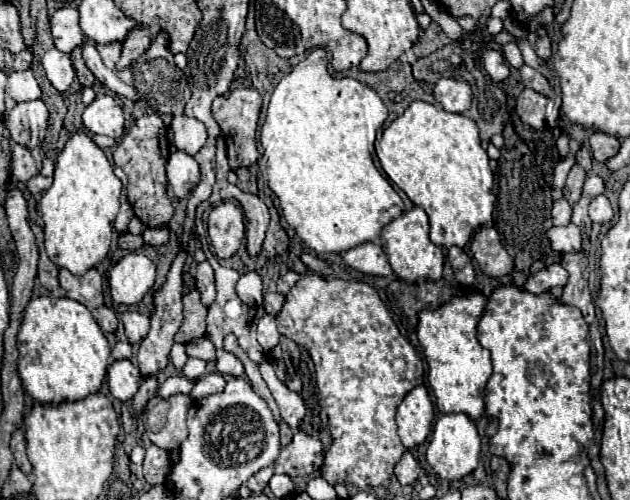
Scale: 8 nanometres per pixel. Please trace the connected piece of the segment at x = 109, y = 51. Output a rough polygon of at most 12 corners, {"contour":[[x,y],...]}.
{"contour":[[121,43],[97,47],[103,63],[113,71],[121,55]]}

